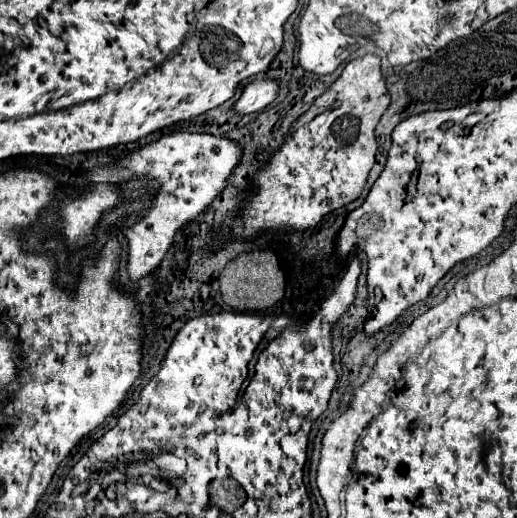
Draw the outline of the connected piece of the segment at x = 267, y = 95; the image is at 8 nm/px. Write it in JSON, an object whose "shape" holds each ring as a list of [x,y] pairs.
{"shape":[[[254,80],[244,90],[240,100],[236,102],[234,110],[238,114],[250,114],[266,108],[278,94],[278,82],[276,80]]]}

